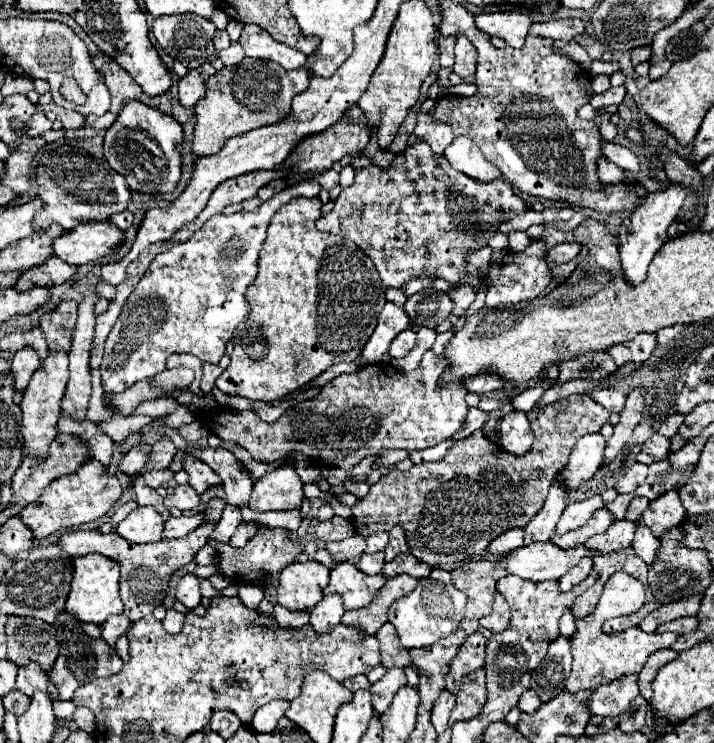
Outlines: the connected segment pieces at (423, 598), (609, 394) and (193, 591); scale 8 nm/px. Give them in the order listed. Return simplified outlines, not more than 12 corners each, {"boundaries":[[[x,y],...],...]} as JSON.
{"boundaries":[[[420,579],[388,609],[406,649],[456,631],[466,595]],[[598,389],[590,397],[612,413],[624,409],[626,395],[616,389]],[[184,575],[176,597],[188,609],[202,601],[200,579]]]}

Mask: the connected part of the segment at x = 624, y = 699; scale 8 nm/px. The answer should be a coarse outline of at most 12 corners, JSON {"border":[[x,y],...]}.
{"border":[[638,675],[600,685],[594,715],[620,715],[638,697]]}

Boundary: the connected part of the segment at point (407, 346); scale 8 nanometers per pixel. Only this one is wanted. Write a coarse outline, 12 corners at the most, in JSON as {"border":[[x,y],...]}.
{"border":[[406,329],[390,343],[392,357],[404,357],[414,347],[414,329]]}

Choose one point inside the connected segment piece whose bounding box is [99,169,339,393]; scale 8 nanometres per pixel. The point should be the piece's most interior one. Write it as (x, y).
(190, 300)

